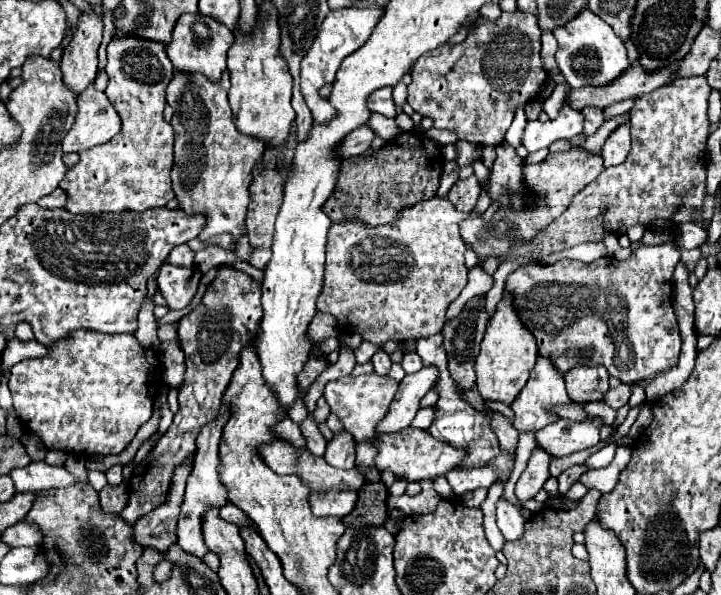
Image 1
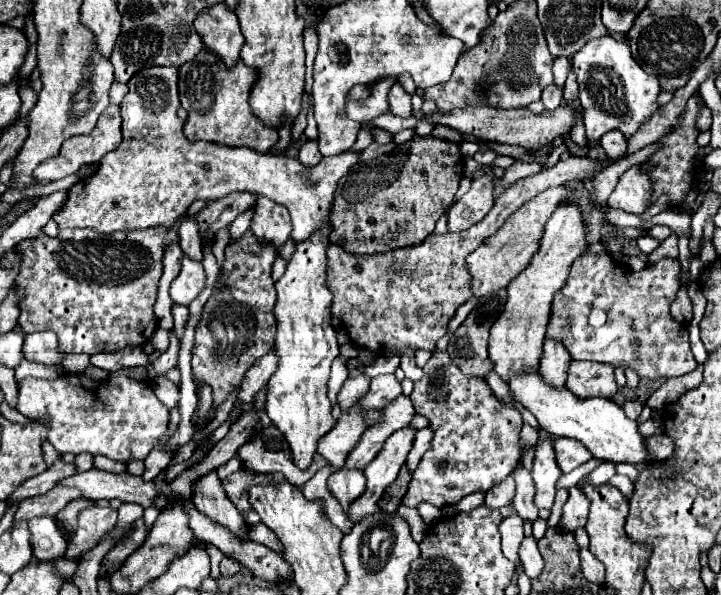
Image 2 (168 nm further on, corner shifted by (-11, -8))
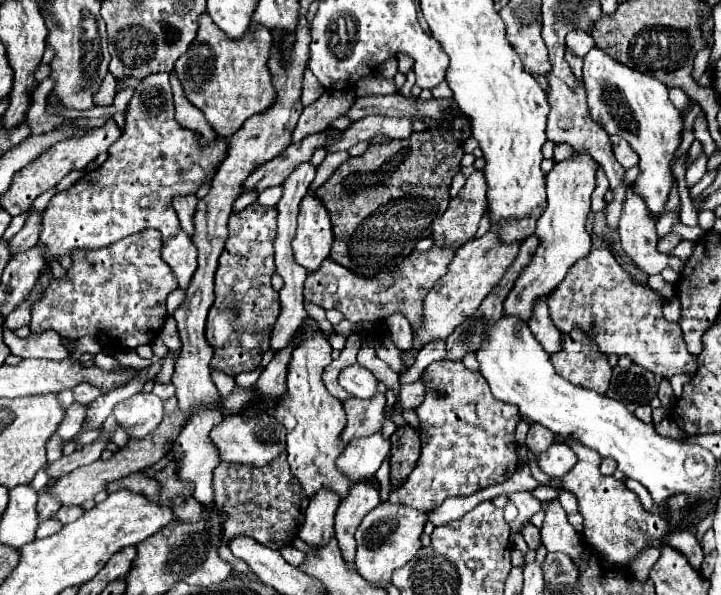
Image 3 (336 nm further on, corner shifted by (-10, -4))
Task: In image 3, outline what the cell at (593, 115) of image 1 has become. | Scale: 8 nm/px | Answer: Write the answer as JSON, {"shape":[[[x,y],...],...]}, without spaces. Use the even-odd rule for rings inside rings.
{"shape":[[[611,136],[611,142],[613,142],[613,152],[623,168],[629,170],[639,164],[639,156],[633,152],[633,148],[627,144],[627,140],[623,140],[621,136]]]}

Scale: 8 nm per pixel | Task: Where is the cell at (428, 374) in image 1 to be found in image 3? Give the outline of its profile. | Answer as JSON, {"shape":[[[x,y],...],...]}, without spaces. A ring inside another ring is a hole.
{"shape":[[[353,484],[349,496],[343,500],[335,514],[335,538],[347,560],[347,566],[355,570],[355,528],[361,524],[363,516],[379,506],[379,490],[371,488],[369,484]]]}

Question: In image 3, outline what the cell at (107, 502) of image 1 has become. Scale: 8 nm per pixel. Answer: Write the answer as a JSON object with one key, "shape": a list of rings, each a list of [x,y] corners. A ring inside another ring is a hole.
{"shape":[[[61,506],[59,512],[55,512],[55,516],[51,516],[51,518],[61,524],[69,524],[69,522],[77,520],[81,514],[83,514],[81,506]]]}

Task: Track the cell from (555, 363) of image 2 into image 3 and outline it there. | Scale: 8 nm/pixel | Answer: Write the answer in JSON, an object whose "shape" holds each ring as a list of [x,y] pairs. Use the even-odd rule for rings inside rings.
{"shape":[[[541,296],[535,302],[533,314],[529,318],[529,328],[535,334],[535,338],[541,342],[541,346],[545,348],[545,352],[555,354],[561,350],[561,332],[555,328],[549,308],[547,308],[547,296]]]}

